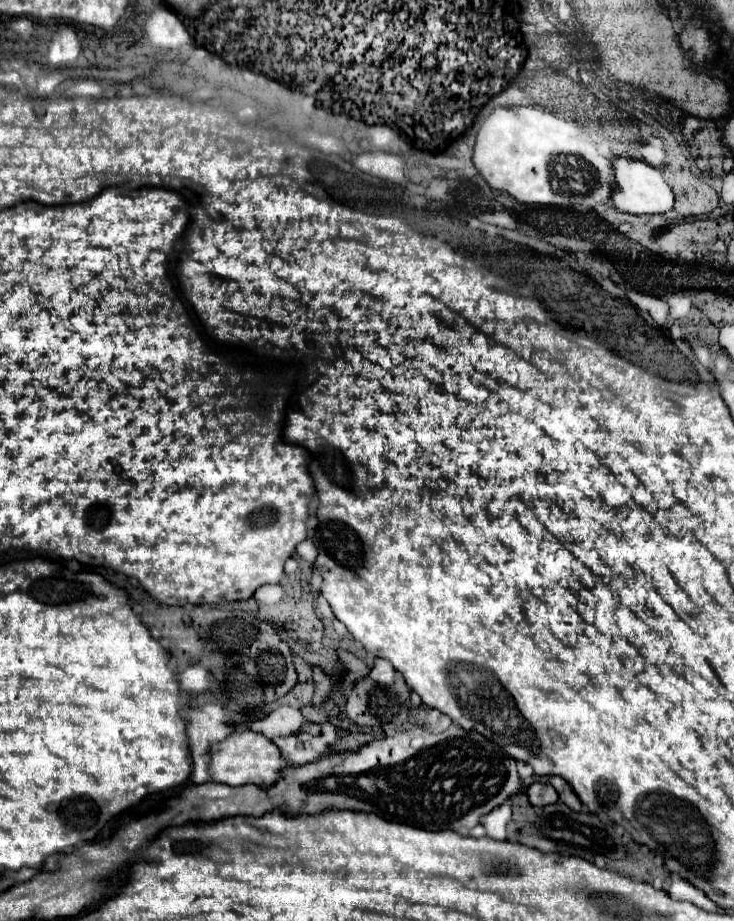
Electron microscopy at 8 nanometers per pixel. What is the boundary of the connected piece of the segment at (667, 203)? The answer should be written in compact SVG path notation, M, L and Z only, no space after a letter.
M613 157L611 159L613 169L613 191L611 191L611 203L631 215L651 215L651 213L665 213L673 207L673 191L661 177L661 173L653 167L649 167L645 161L631 159L631 157Z

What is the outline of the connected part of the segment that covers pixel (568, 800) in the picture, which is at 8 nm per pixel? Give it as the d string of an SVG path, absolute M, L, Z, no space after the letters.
M549 777L549 781L551 781L551 785L557 789L557 793L559 793L559 799L567 805L567 807L571 807L571 809L575 809L575 811L579 811L579 807L581 807L581 801L579 801L579 797L575 795L575 791L571 789L571 785L567 783L567 781L563 781L563 777Z

